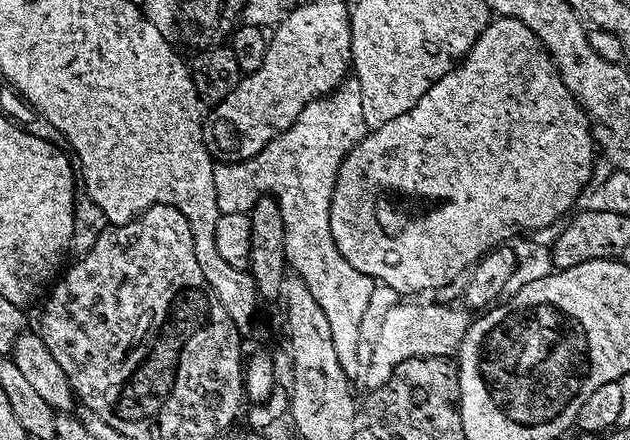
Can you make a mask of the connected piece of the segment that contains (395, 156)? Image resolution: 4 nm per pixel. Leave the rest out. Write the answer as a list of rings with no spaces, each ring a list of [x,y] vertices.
[[[492,17],[487,27],[477,36],[473,48],[462,62],[451,70],[405,116],[389,120],[381,130],[374,131],[365,144],[349,158],[349,168],[341,174],[341,185],[333,188],[333,229],[341,236],[341,249],[344,256],[365,276],[374,278],[376,283],[389,284],[400,296],[419,296],[426,290],[443,290],[455,276],[472,267],[495,247],[510,243],[510,238],[518,234],[530,235],[532,231],[543,229],[560,221],[562,214],[579,198],[579,193],[591,178],[595,166],[597,147],[591,134],[591,119],[584,112],[575,95],[565,86],[555,62],[547,49],[540,44],[537,36],[521,20]]]

